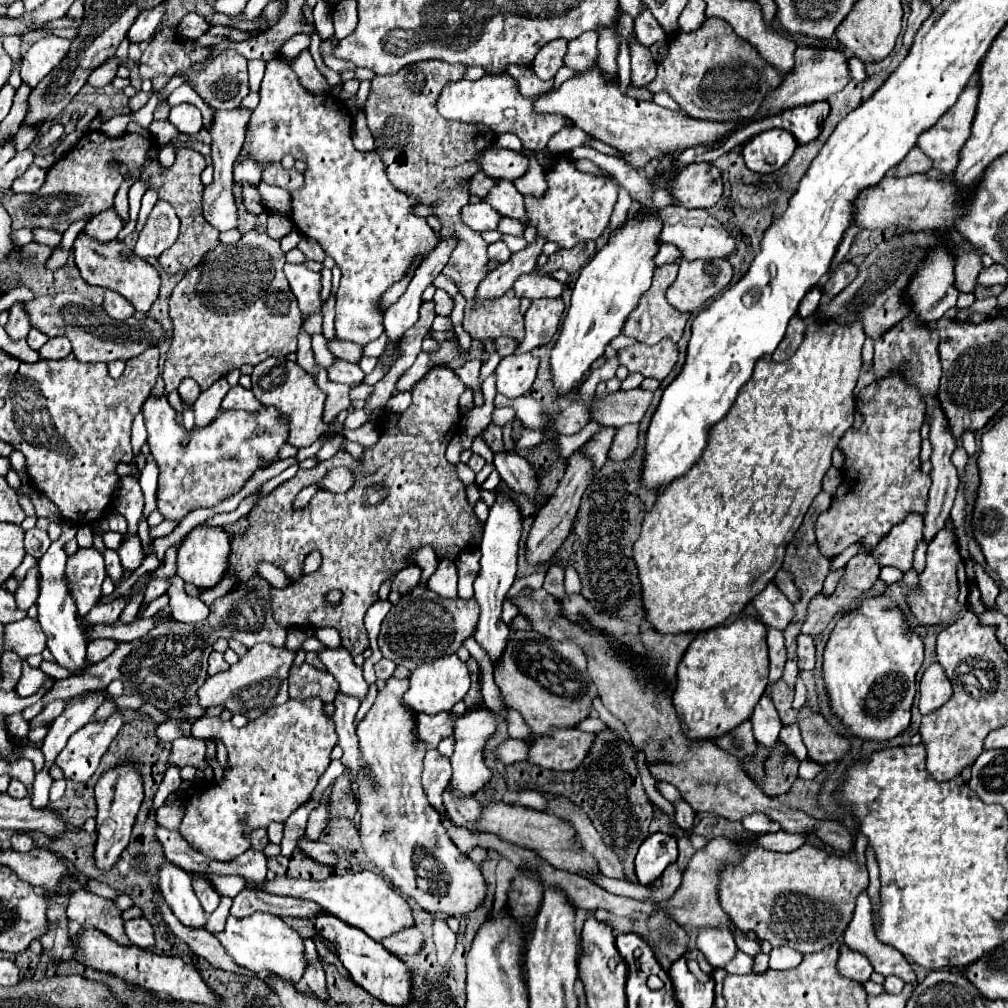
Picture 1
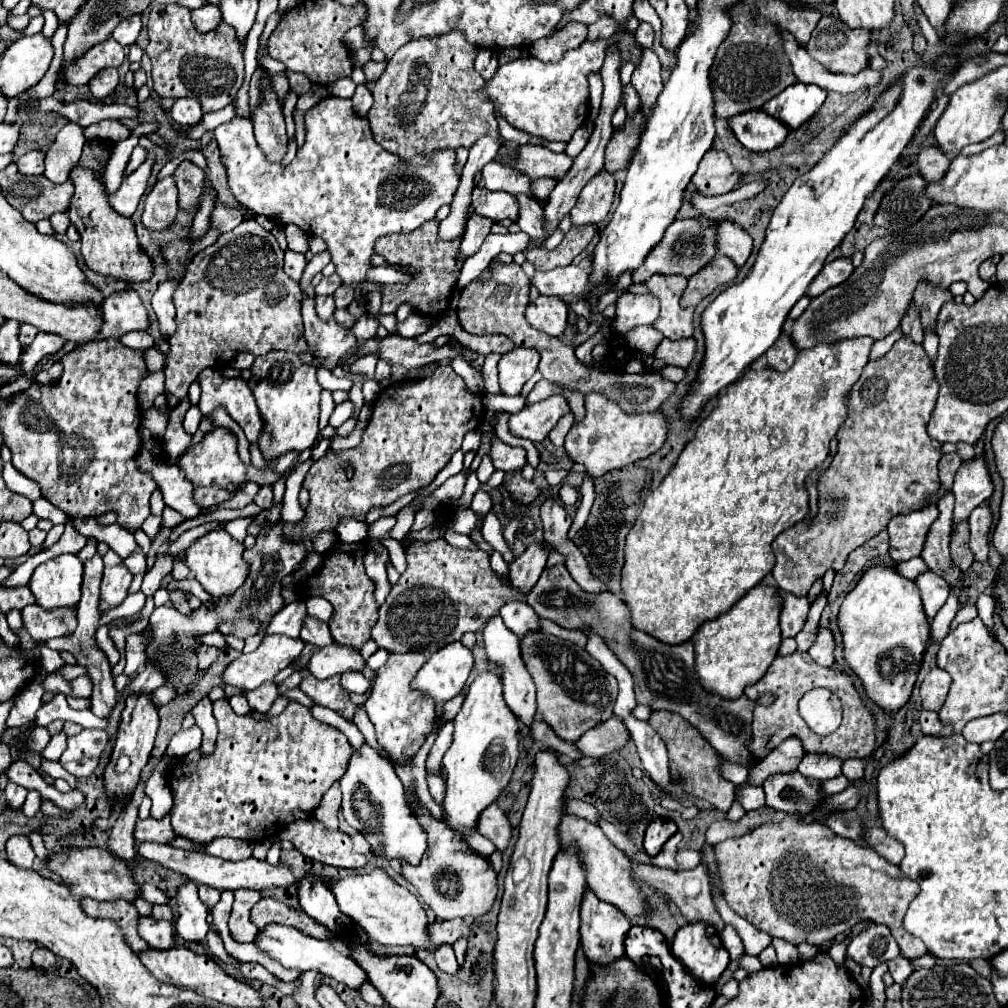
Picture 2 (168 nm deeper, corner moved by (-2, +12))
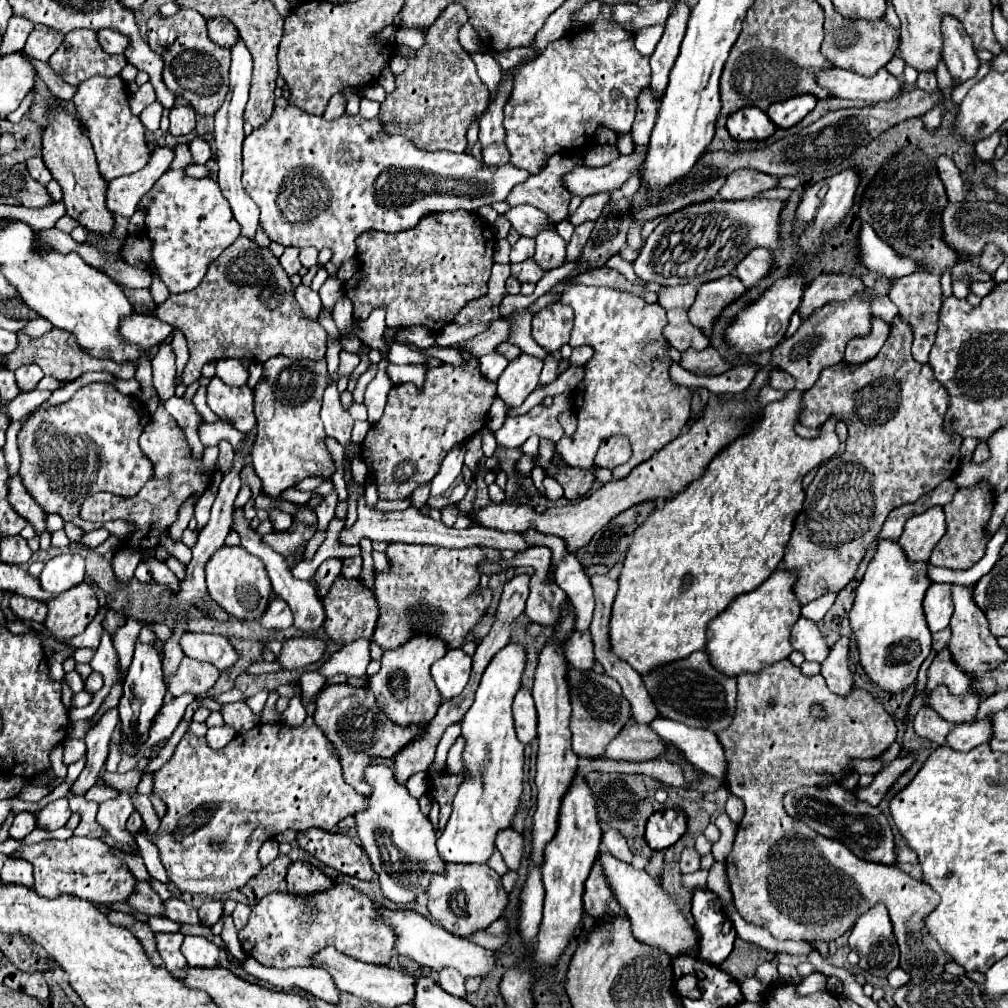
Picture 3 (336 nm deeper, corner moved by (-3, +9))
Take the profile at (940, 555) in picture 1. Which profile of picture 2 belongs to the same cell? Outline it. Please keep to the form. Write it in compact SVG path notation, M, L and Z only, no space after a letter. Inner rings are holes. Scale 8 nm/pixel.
M983 455L975 461L963 463L955 475L953 483L955 493L955 511L953 511L953 525L967 521L969 513L981 505L993 493L993 483L989 479L987 467L983 463Z

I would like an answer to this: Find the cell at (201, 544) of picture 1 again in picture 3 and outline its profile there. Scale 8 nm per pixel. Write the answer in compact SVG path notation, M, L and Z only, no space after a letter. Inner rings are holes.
M224 546L220 548L220 552L216 552L216 556L212 556L212 560L208 560L206 584L214 602L222 606L230 616L242 622L252 622L262 618L262 614L268 608L268 598L272 594L272 584L268 580L264 564L260 564L256 556L244 552L244 548L238 546L232 548Z

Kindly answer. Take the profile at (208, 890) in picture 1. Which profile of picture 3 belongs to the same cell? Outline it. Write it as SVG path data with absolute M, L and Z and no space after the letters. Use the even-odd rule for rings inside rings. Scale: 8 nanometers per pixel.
M208 900L198 910L198 918L204 926L214 926L220 920L220 916L222 916L222 902L218 900Z

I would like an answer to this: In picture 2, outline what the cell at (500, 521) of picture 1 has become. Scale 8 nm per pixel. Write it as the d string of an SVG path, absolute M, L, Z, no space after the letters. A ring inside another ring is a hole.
M491 617L483 629L483 643L485 643L485 651L489 657L489 663L497 663L497 669L501 671L499 675L503 677L503 693L505 693L505 701L509 705L509 709L525 723L531 725L533 717L535 717L535 683L529 675L529 671L525 669L523 661L521 661L521 651L519 651L519 637L515 633L511 633L511 629L505 627L501 617Z

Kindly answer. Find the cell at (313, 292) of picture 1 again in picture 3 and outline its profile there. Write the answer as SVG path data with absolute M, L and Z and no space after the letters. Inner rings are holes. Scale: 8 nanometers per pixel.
M286 248L284 250L284 254L280 256L280 264L282 264L282 268L284 268L284 272L288 274L288 276L292 276L292 274L298 274L298 270L302 268L302 264L300 264L300 260L298 260L298 248Z

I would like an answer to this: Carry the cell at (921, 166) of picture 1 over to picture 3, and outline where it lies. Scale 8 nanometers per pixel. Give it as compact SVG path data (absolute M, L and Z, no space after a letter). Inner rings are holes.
M940 156L938 162L936 162L936 166L938 166L938 172L940 172L940 180L946 186L948 200L950 202L962 202L962 200L966 200L964 178L962 178L962 172L958 170L958 166L954 164L954 160L948 158L948 156Z

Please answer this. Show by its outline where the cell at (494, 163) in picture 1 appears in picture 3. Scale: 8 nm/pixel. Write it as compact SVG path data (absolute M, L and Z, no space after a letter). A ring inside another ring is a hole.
M632 152L628 156L620 156L608 166L602 168L574 168L568 176L564 176L564 182L568 184L568 190L574 196L586 198L598 192L612 192L622 188L622 184L630 176L642 176L644 170L644 158L646 152Z

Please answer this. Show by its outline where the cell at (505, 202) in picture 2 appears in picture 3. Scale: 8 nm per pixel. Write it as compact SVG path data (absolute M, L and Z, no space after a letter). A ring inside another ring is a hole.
M526 204L512 208L504 216L510 220L510 224L516 232L520 232L522 236L528 236L528 238L536 238L536 234L540 230L552 226L552 220L544 212L540 212L534 206L526 206Z

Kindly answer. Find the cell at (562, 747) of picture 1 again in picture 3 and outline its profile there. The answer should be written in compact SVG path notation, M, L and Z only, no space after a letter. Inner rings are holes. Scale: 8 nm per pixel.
M626 724L620 736L616 736L612 744L608 744L608 758L646 762L664 756L666 748L668 744L660 740L660 736L652 732L648 724Z

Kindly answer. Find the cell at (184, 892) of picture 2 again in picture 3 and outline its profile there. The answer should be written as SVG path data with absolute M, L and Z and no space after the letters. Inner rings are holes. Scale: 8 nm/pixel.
M186 936L182 944L182 954L188 960L188 966L196 968L214 968L220 960L220 950L216 944L208 942L206 938Z

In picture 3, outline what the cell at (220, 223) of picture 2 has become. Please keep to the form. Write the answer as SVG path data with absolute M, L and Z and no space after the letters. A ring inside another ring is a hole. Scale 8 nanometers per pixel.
M184 170L166 172L152 192L140 200L138 210L146 212L144 232L152 242L152 260L160 280L172 294L194 290L210 262L240 236L240 224L236 224L218 184L212 178L190 178Z

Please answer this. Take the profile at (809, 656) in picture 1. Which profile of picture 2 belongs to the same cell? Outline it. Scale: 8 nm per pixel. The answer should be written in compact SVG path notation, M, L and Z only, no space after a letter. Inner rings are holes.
M819 627L815 643L811 645L811 649L807 653L817 665L831 667L833 665L833 635L831 635L831 631L825 627Z

